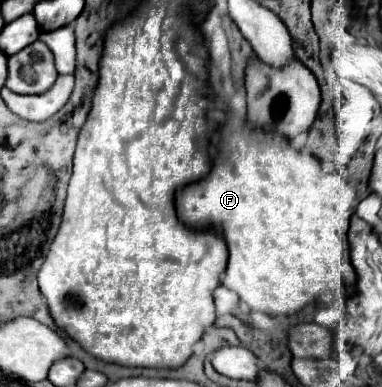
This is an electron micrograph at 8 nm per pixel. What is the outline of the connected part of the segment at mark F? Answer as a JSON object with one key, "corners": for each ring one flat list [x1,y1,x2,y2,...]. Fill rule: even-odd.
{"corners":[[226,114,226,118,220,130,222,148,210,174,176,194,176,210,184,224,196,230,212,226,224,234,228,242,228,268,222,284,234,290,250,310,268,316,298,314,324,294,332,298,344,296,342,250,350,224,348,208,352,216,366,192,338,172,322,172,320,162,308,149,298,149,291,142,278,142,278,138,270,138,270,134,254,134,246,120,234,120,230,114]]}

